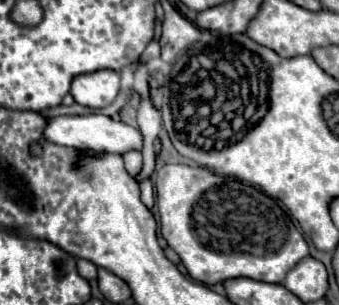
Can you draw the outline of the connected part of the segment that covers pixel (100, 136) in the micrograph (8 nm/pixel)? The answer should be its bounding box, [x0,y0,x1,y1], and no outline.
[43,114,143,154]

